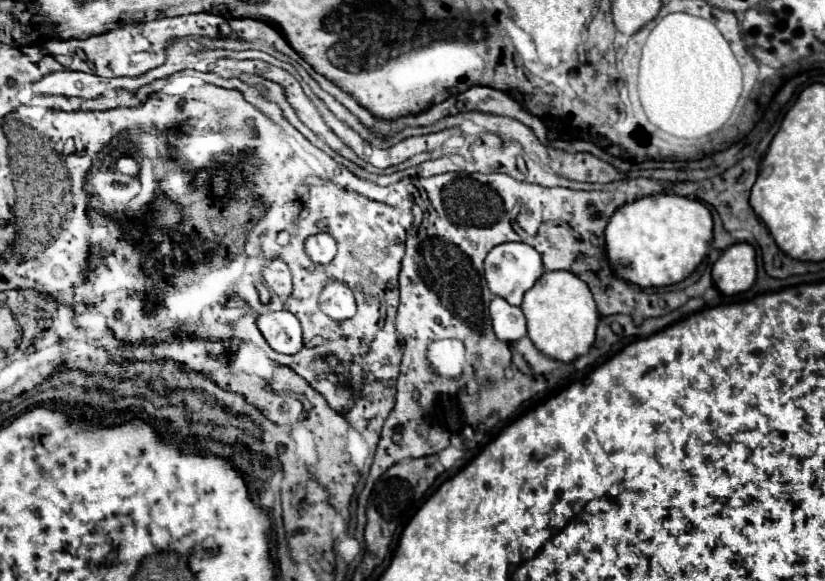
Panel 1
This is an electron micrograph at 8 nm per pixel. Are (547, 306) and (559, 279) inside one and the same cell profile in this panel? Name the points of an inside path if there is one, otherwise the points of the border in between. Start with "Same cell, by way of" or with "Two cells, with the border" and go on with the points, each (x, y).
Same cell, by way of (553, 293)

